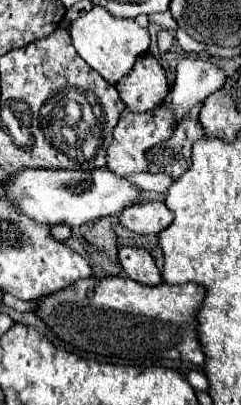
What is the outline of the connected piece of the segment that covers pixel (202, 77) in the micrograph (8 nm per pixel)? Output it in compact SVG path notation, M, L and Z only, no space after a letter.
M185 58L177 64L175 82L165 98L173 108L175 120L179 122L195 104L201 104L209 94L217 92L225 84L225 72L211 60Z

